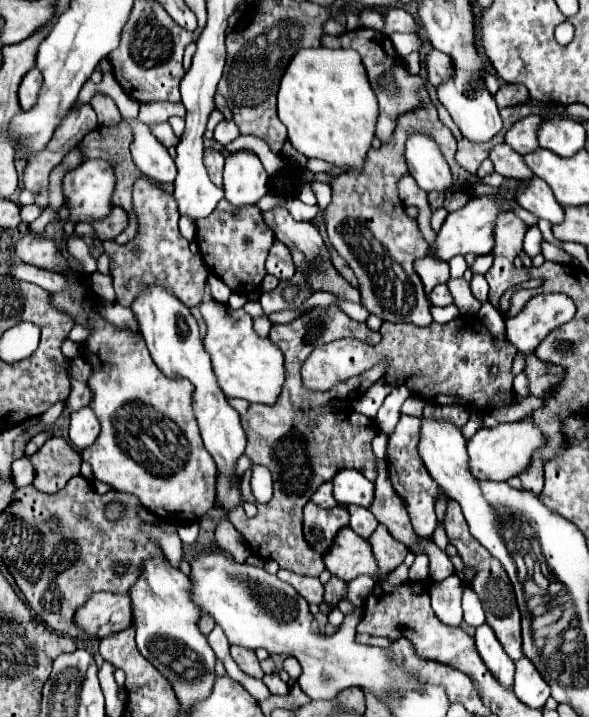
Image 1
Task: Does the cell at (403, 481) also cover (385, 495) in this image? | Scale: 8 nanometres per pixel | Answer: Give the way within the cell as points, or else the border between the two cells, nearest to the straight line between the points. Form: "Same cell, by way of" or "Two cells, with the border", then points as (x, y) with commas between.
Two cells, with the border (385, 460), (387, 462), (389, 480), (392, 482), (396, 493), (404, 500), (414, 533), (419, 538)

